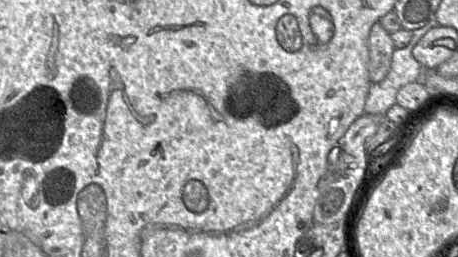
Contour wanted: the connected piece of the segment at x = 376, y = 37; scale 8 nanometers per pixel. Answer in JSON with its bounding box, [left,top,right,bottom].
[368,21,394,83]

